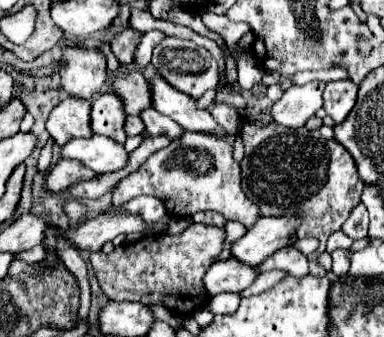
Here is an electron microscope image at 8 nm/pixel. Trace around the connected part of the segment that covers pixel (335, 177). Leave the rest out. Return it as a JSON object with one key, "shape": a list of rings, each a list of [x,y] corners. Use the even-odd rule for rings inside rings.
{"shape":[[[243,124],[241,138],[245,144],[245,158],[241,162],[241,178],[243,178],[243,190],[249,200],[253,200],[261,216],[303,216],[303,224],[297,230],[297,238],[317,238],[319,250],[325,250],[325,242],[331,232],[341,230],[343,222],[347,220],[349,212],[361,202],[361,190],[363,182],[357,176],[357,166],[353,164],[349,152],[337,144],[337,140],[325,140],[319,130],[307,130],[303,128],[283,128],[281,124],[267,124],[267,126],[255,126],[255,124]]]}

